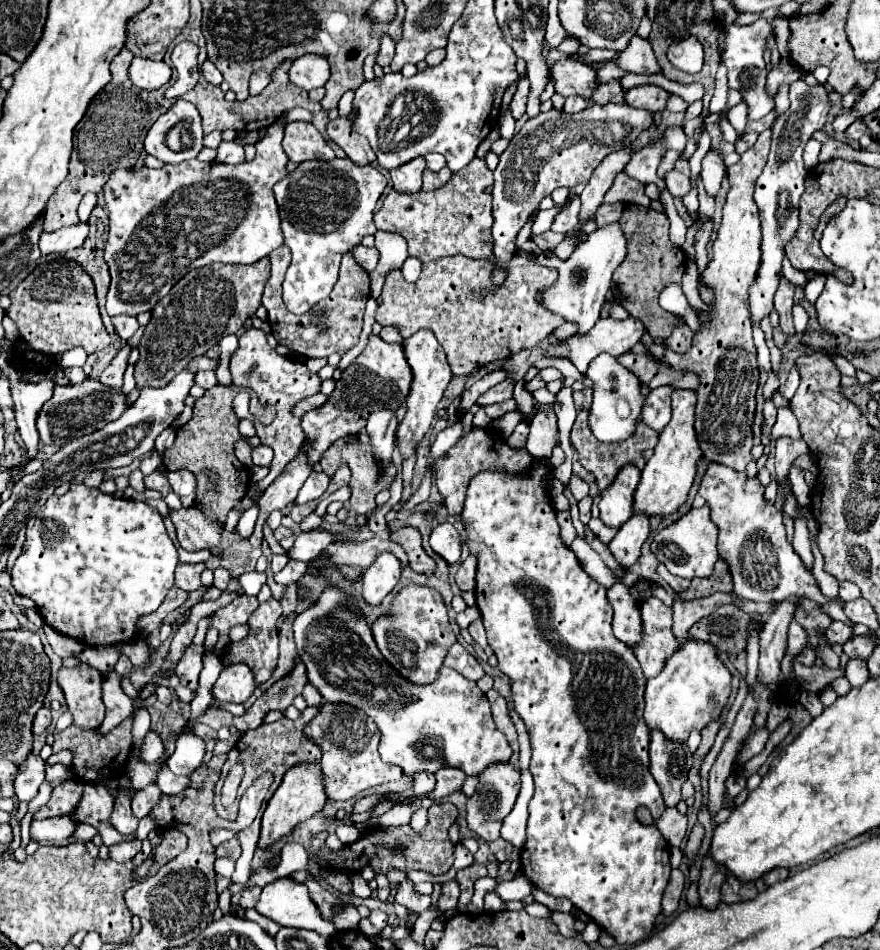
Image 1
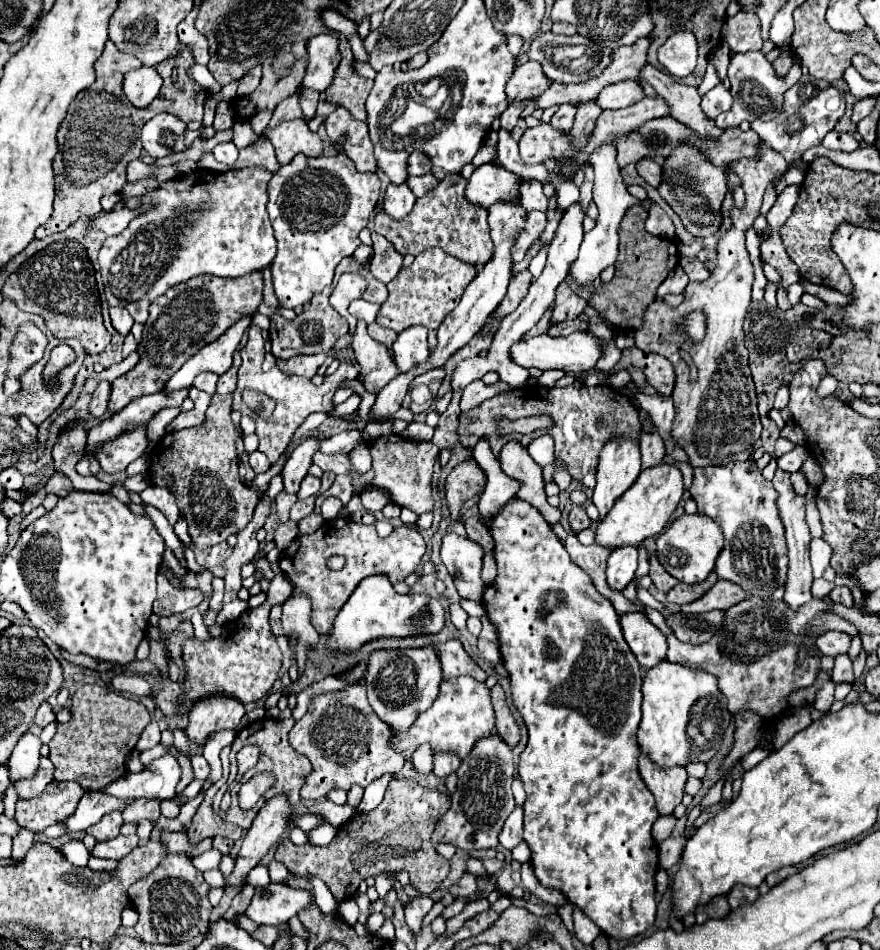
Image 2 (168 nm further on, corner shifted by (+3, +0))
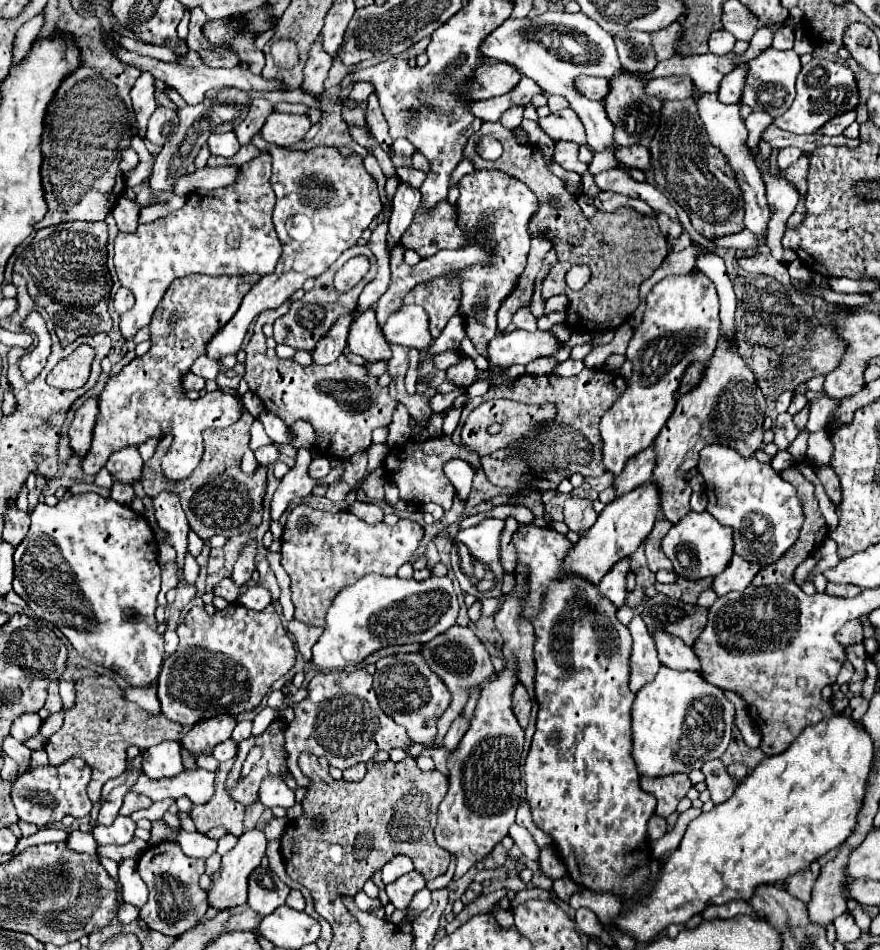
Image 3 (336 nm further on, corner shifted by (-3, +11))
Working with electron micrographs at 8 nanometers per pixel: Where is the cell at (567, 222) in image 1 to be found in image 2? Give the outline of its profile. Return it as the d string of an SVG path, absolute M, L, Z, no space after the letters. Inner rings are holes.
M549 245L543 246L539 253L530 262L528 270L531 272L533 280L537 279L541 275L545 267L548 248Z

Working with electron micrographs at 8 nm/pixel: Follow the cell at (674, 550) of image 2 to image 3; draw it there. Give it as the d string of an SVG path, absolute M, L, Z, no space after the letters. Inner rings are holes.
M689 511L671 531L663 537L663 553L671 559L673 569L687 581L717 577L725 571L733 557L733 529L721 525L713 515Z

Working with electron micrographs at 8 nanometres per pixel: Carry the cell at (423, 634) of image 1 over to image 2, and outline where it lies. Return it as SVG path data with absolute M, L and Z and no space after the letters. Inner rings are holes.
M433 644L405 650L375 650L371 652L365 676L369 704L391 728L409 728L415 716L435 702L441 680L443 670Z

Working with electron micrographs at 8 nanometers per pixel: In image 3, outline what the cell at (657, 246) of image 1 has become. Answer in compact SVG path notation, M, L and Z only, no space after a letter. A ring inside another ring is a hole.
M483 123L477 135L471 135L463 157L473 163L475 169L491 167L499 169L519 181L523 181L539 199L539 209L529 221L529 233L545 235L559 257L559 261L551 267L547 277L541 283L541 297L547 301L551 295L565 293L569 297L567 317L565 323L575 327L575 319L579 327L587 331L601 331L619 327L639 305L639 285L651 277L651 273L661 265L667 257L667 239L659 231L659 225L653 215L641 215L631 207L619 207L613 213L597 213L595 217L587 219L577 205L577 199L565 191L561 181L549 171L549 161L535 145L519 145L513 139L513 133L505 129L501 123ZM481 135L495 135L501 141L505 153L499 161L487 163L477 157L475 145ZM585 263L591 267L591 279L581 291L569 291L565 285L565 273L571 265Z

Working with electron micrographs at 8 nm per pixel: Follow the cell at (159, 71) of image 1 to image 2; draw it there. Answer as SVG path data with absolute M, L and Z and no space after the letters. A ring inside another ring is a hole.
M141 66L125 74L123 92L135 106L147 106L159 94L163 86L163 78L151 66Z

